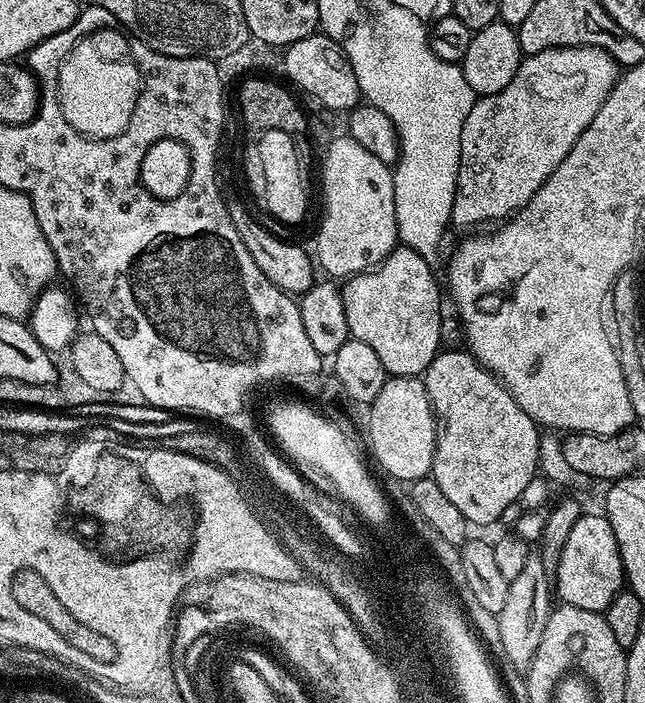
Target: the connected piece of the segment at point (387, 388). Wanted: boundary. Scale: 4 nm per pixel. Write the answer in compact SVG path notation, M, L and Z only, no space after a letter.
M393 376L382 386L378 398L367 409L368 444L384 472L396 480L420 480L432 471L436 453L436 419L423 379Z

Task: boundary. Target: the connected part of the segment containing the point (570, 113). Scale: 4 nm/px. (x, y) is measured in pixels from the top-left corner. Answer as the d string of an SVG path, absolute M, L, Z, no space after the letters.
M551 48L533 56L524 56L518 66L518 74L510 78L510 86L506 86L506 90L493 96L479 97L470 114L466 114L466 122L462 126L451 227L476 230L479 224L488 224L491 220L503 222L525 208L530 198L538 194L546 178L558 170L562 158L570 154L582 130L594 122L594 114L602 110L602 102L606 102L610 90L620 79L621 71L621 65L615 58L601 48Z

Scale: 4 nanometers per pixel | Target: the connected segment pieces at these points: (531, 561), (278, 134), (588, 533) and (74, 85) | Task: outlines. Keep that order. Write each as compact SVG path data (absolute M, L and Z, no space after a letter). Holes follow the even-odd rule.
M529 555L526 566L522 566L522 571L518 573L518 578L508 581L506 603L500 612L495 613L501 639L499 651L504 652L505 658L520 670L527 670L534 654L538 652L538 642L542 642L542 630L546 630L546 622L554 607L553 596L546 566L542 566L539 555Z
M266 130L252 140L253 144L244 152L244 176L252 187L252 196L273 216L284 224L300 224L308 212L308 188L304 185L304 176L300 173L300 156L296 153L296 140L290 133L282 130Z
M581 514L562 546L562 556L554 573L555 595L578 610L603 614L625 584L624 563L607 516Z
M98 31L96 36L79 36L69 43L68 53L62 66L56 69L56 89L60 106L66 110L66 126L76 134L114 134L128 118L128 112L138 91L136 72L130 68L126 57L126 38ZM114 51L120 60L117 64L103 64L100 55L108 56Z

